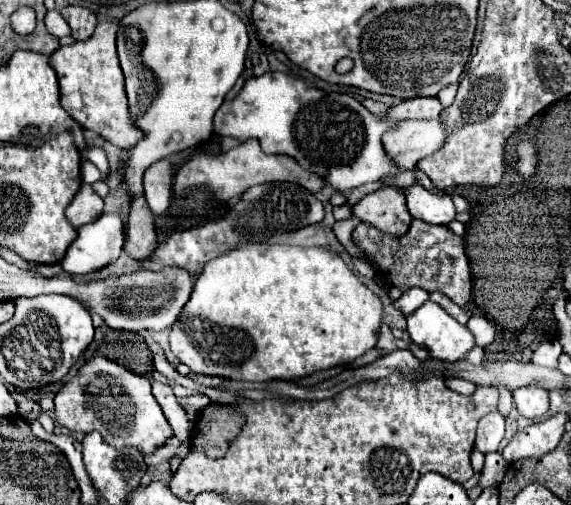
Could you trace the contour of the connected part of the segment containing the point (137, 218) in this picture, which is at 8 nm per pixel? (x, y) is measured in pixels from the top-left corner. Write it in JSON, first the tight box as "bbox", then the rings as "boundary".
{"bbox":[124,197,156,259],"boundary":[[[138,197],[132,201],[130,219],[128,219],[128,235],[124,243],[124,251],[132,259],[146,259],[156,249],[156,233],[154,233],[154,215],[148,211],[146,199]]]}

